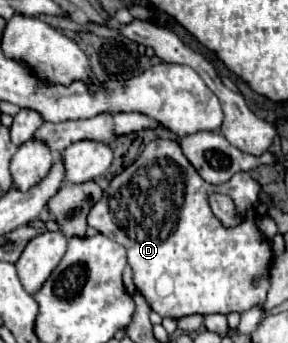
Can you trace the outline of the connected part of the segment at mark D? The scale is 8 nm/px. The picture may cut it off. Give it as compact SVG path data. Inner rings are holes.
M154 139L128 169L112 179L112 183L104 191L104 197L90 209L88 225L94 227L98 233L110 237L112 241L118 241L128 251L134 285L142 293L150 309L156 311L160 317L180 319L194 313L244 313L254 305L264 305L266 293L270 289L268 271L272 265L272 245L270 239L266 239L254 223L254 203L258 199L258 193L260 183L250 173L236 173L224 185L206 183L184 157L178 141ZM212 193L224 193L232 197L236 213L240 217L238 225L224 227L214 217L214 213L210 213L208 195Z

